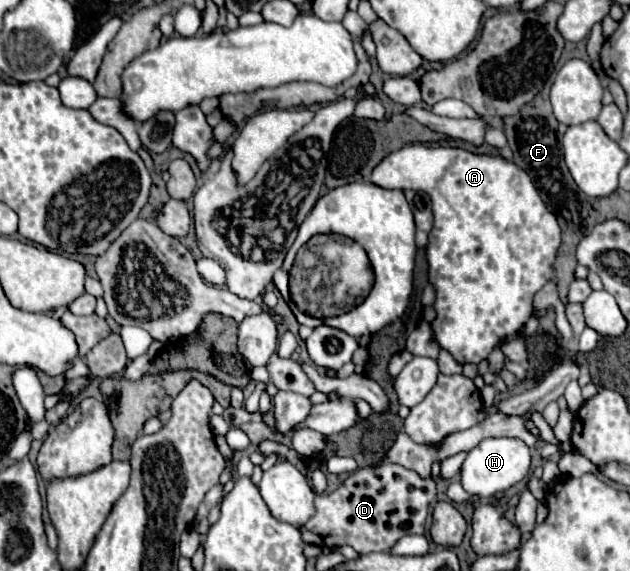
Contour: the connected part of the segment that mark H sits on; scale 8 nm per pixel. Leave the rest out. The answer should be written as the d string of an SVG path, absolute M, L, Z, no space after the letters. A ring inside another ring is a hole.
M483 439L477 447L467 453L467 459L461 467L461 483L463 489L479 495L479 497L493 497L495 493L503 493L523 481L529 473L531 465L531 451L519 439Z

